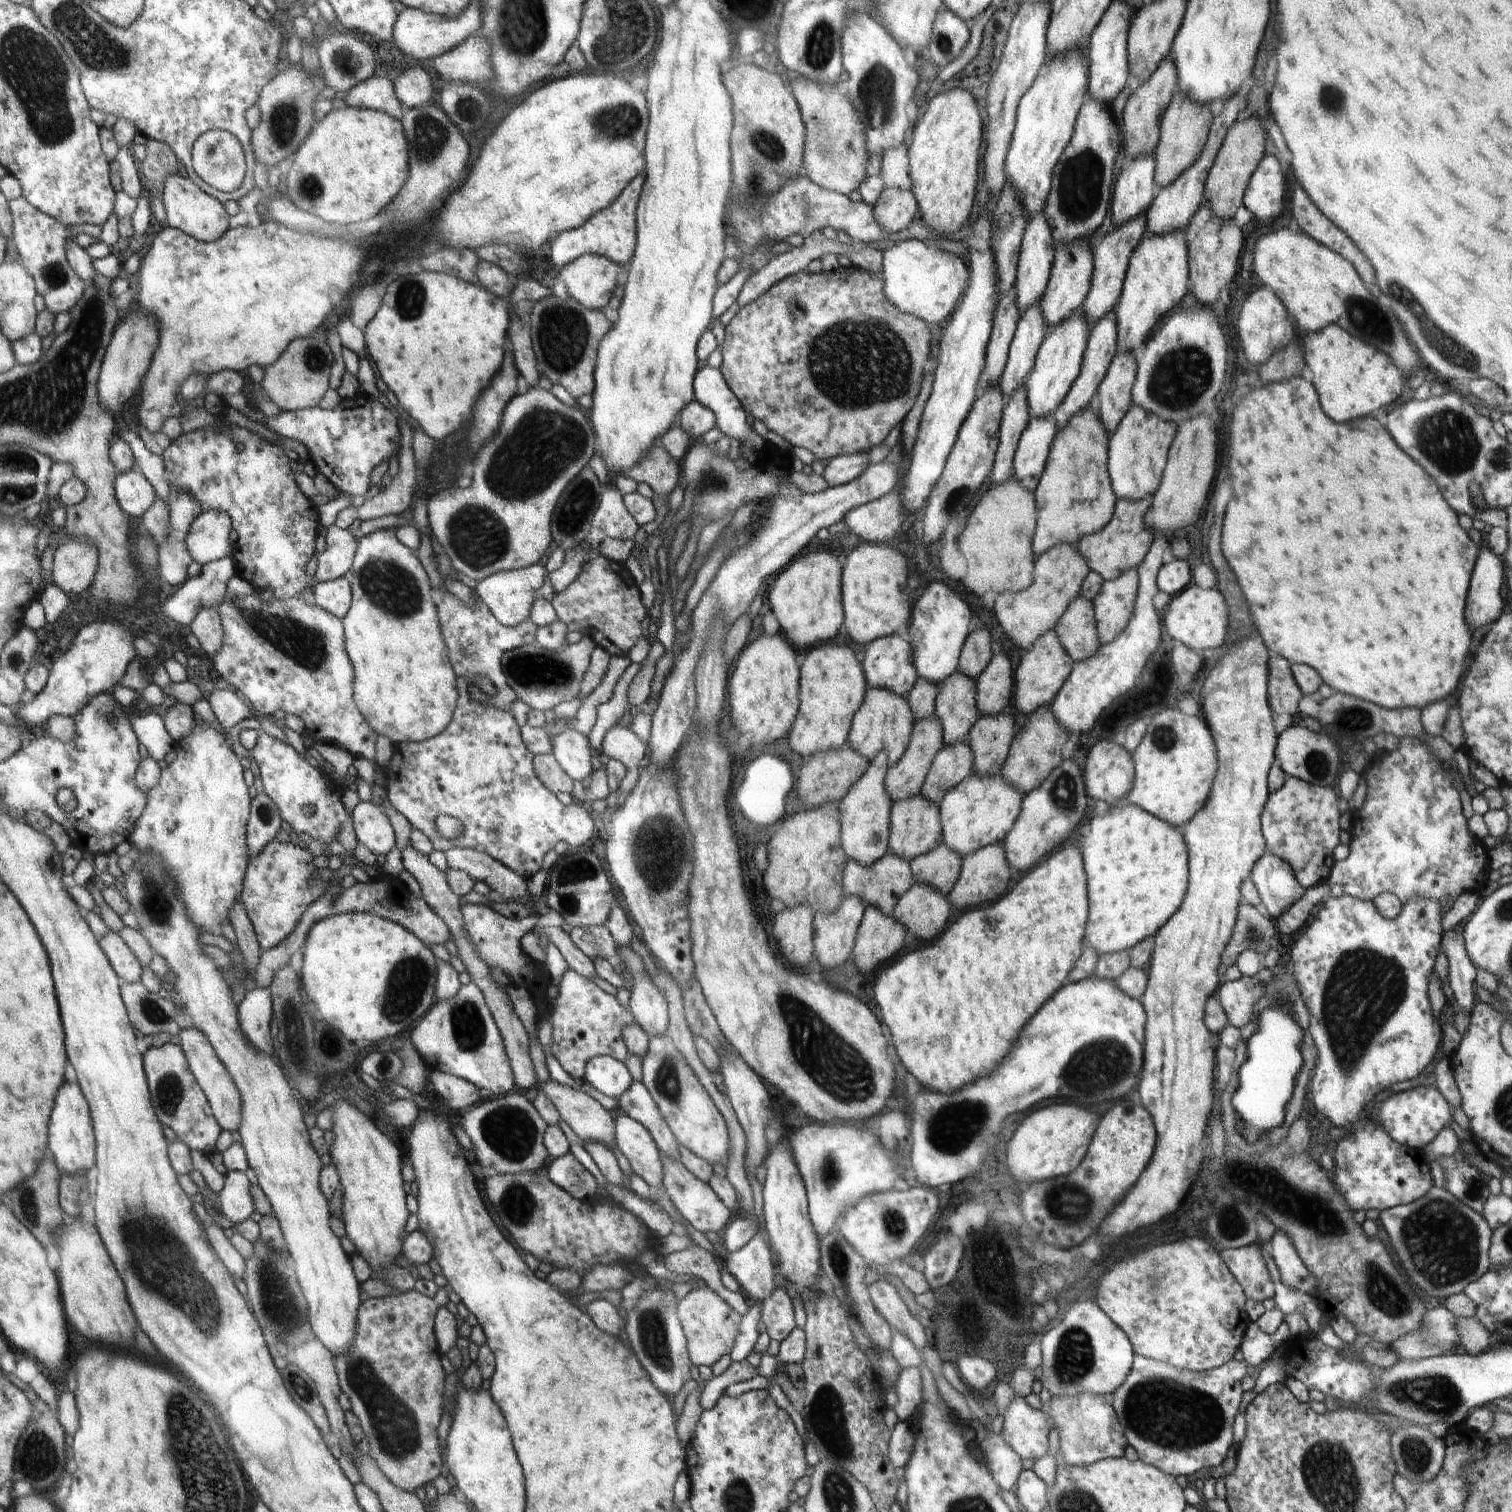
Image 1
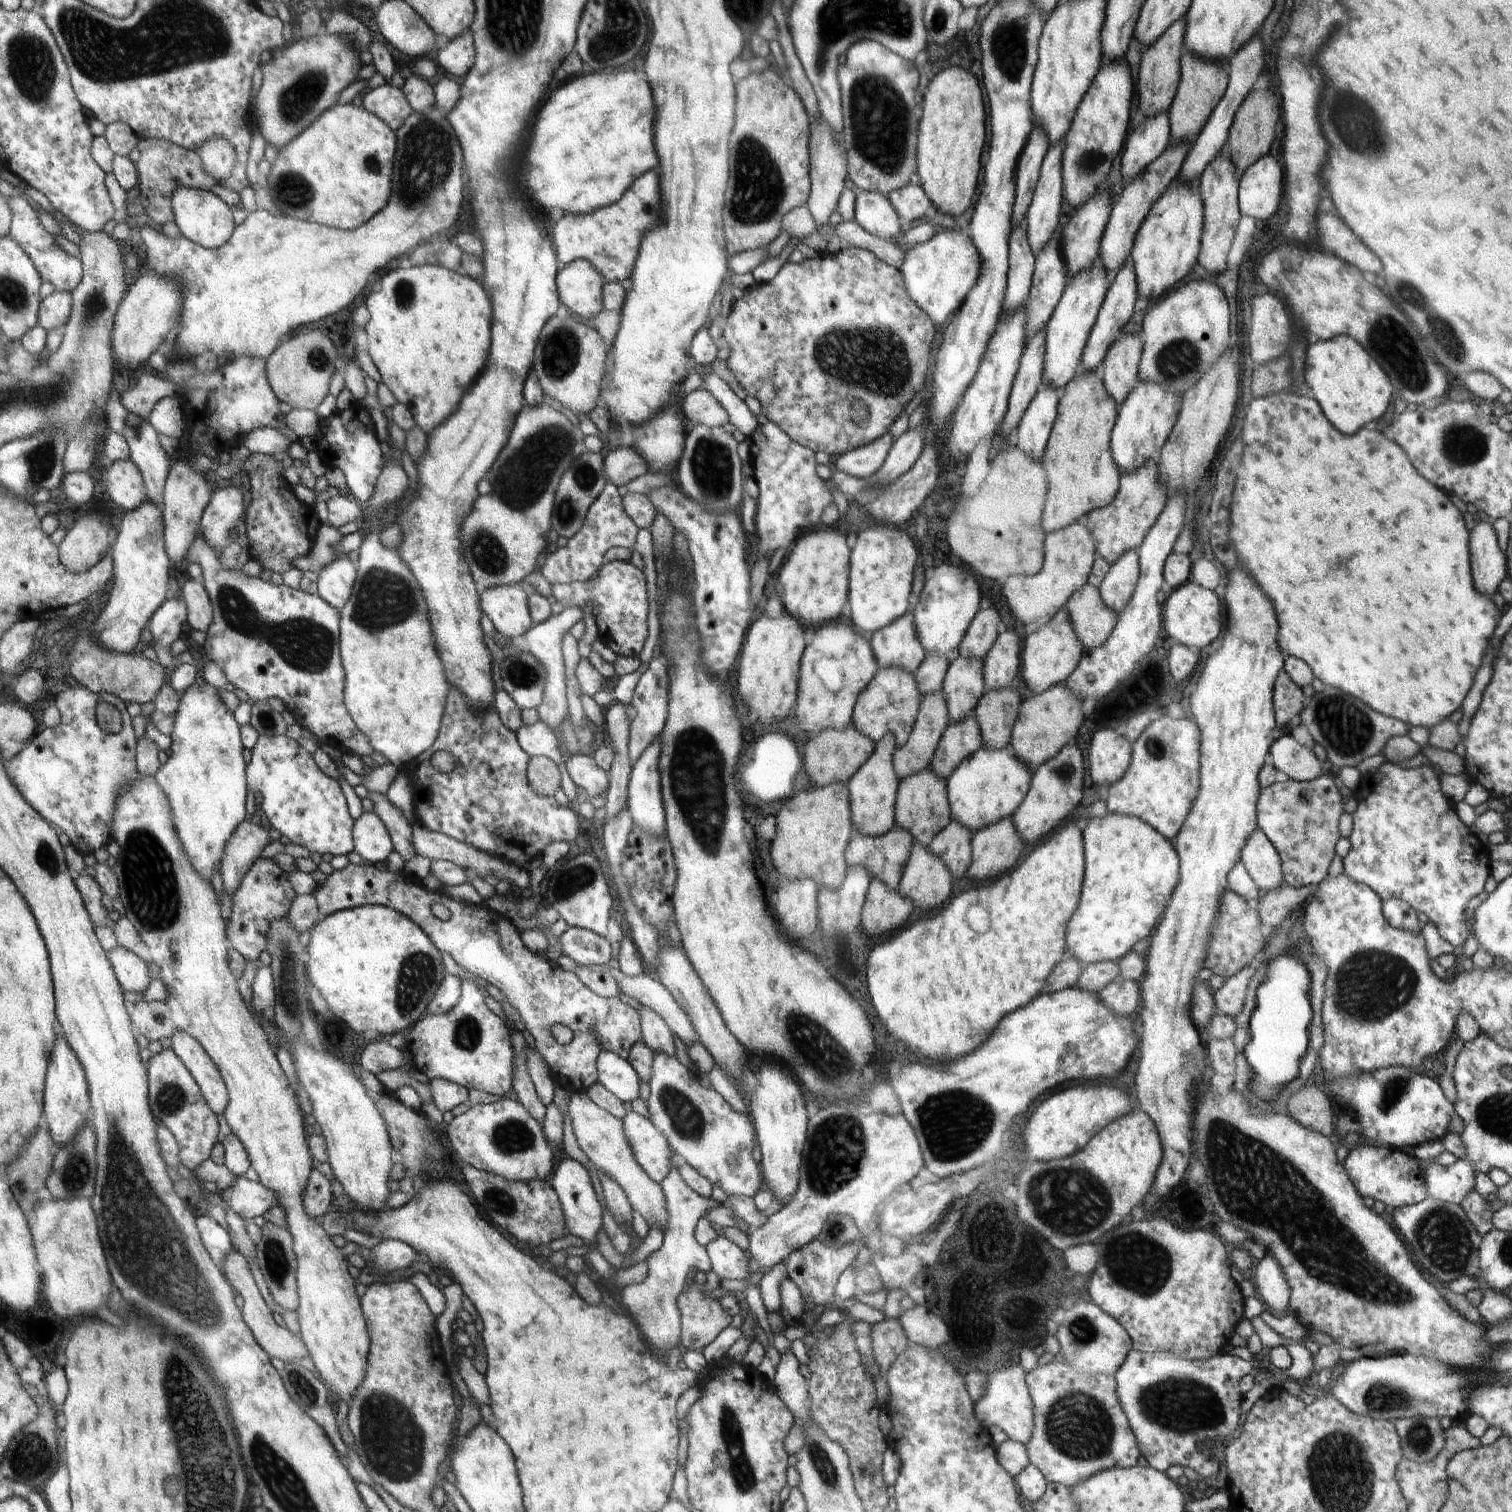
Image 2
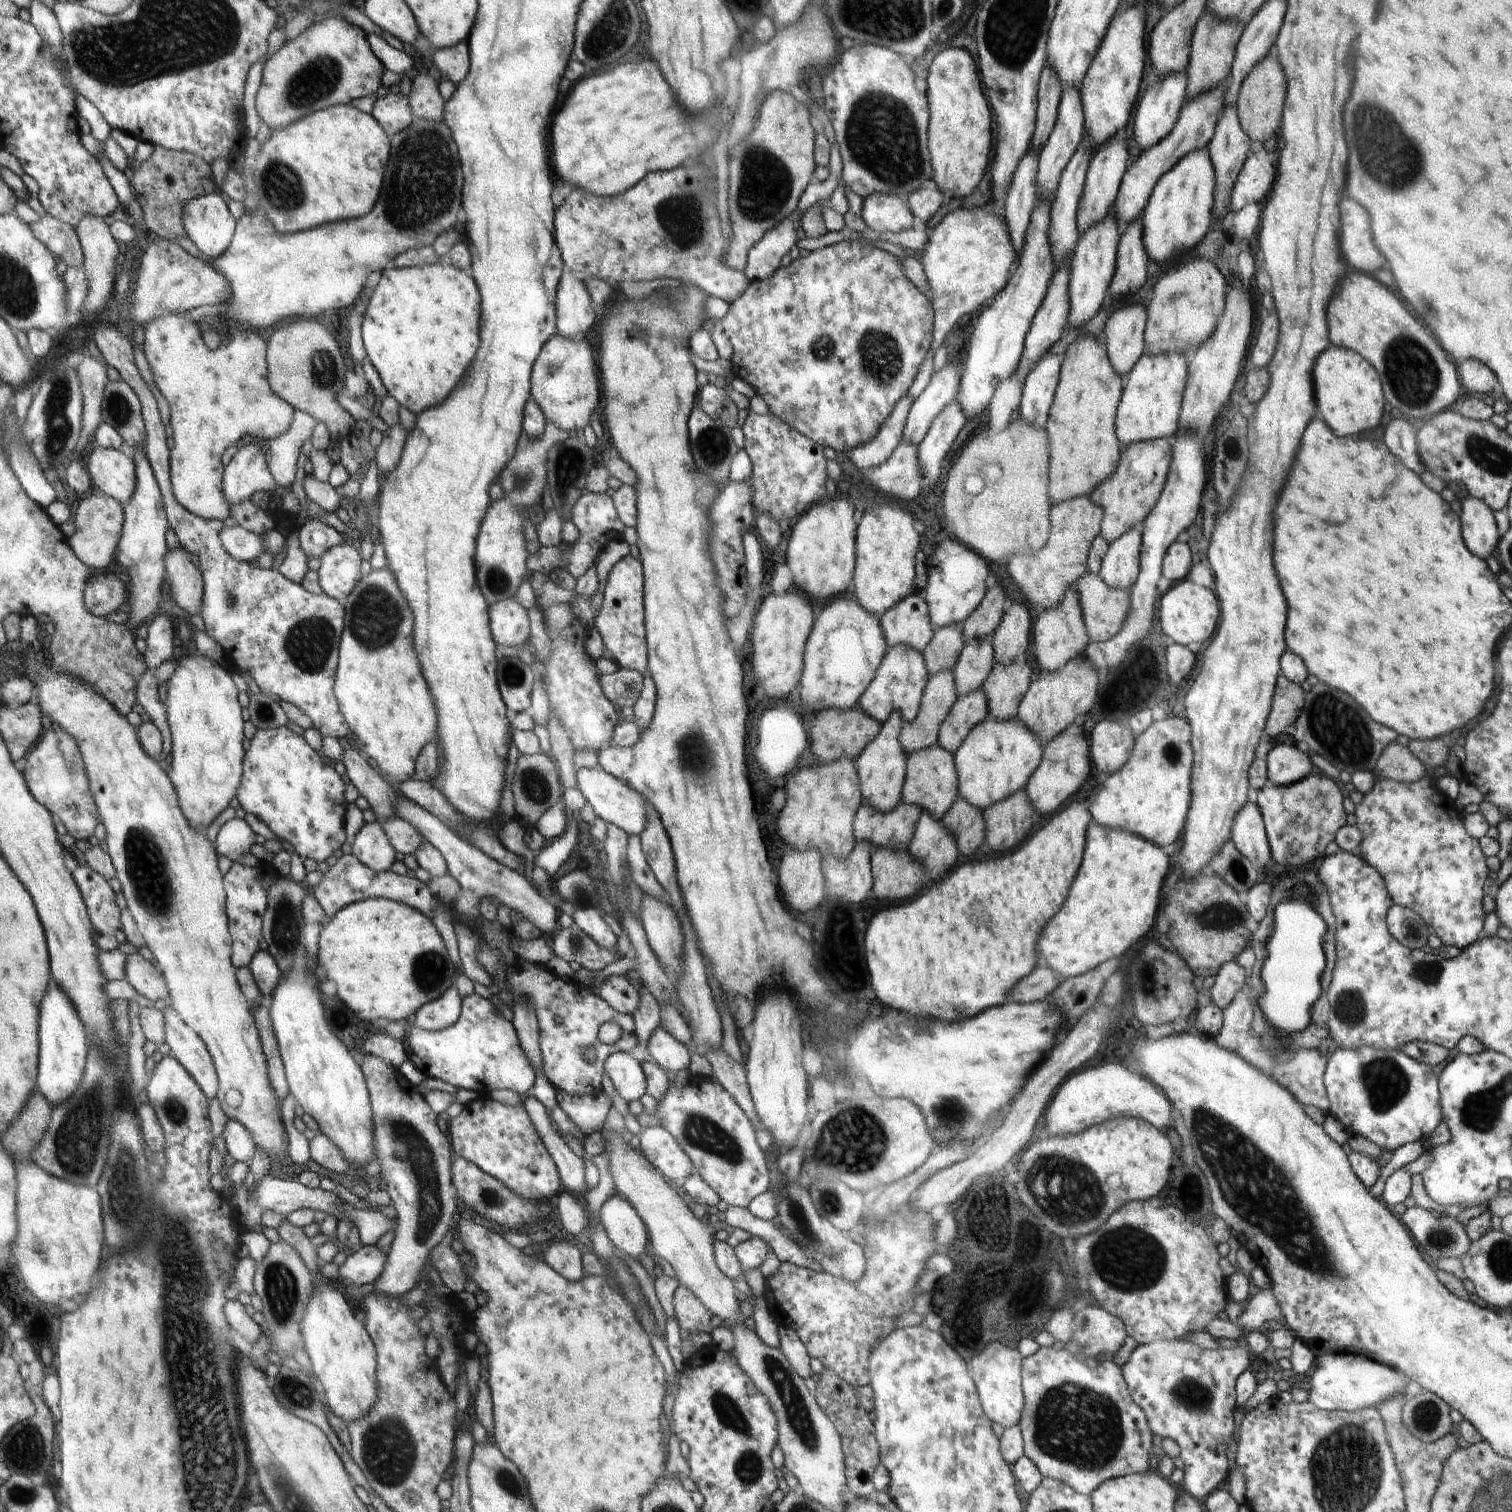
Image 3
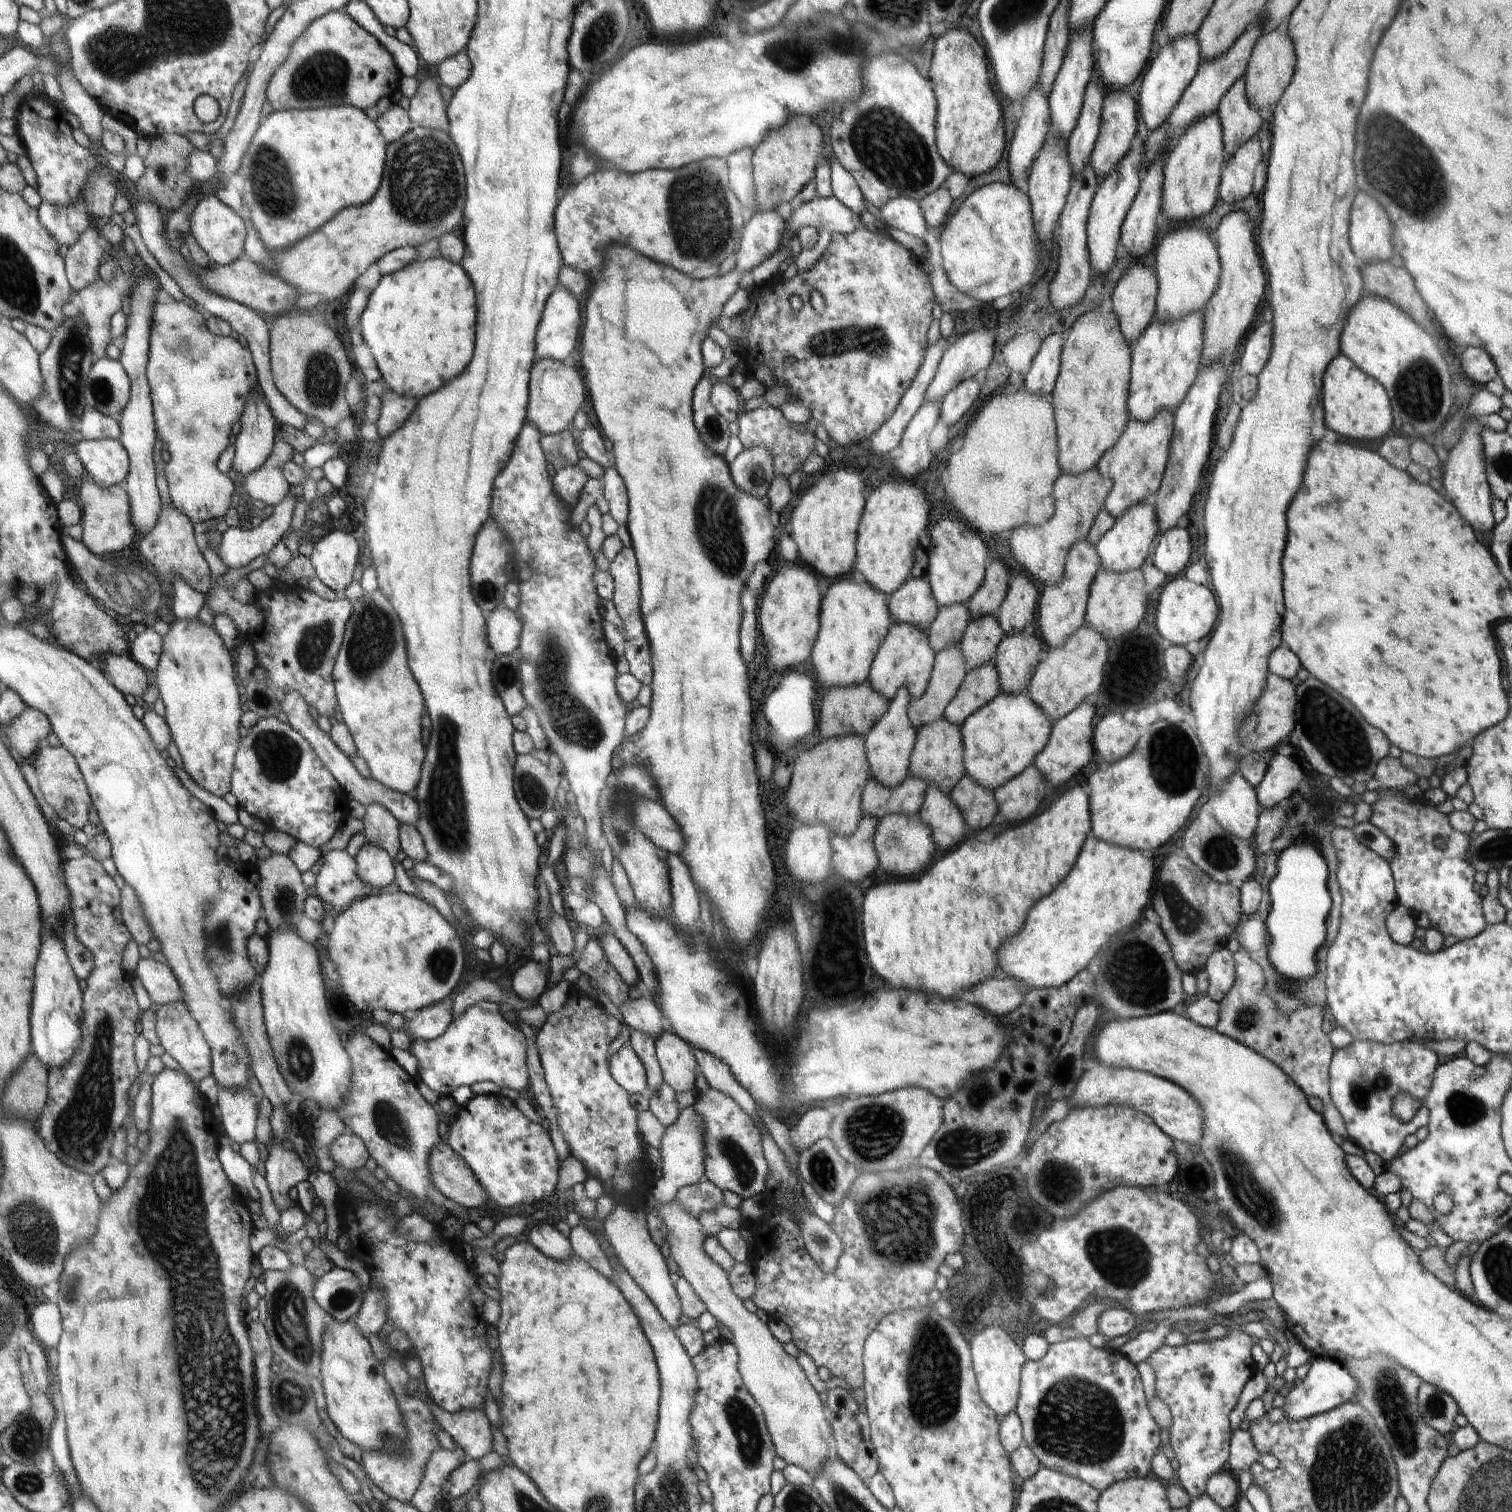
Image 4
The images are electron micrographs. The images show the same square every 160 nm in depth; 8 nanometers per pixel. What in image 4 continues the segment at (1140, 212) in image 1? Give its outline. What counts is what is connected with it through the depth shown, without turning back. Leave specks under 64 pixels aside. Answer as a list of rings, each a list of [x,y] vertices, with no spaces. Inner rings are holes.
[[[1196,35],[1174,41],[1162,39],[1161,49],[1148,68],[1146,78],[1142,81],[1142,88],[1140,88],[1142,92],[1140,92],[1138,113],[1144,119],[1148,132],[1154,132],[1172,114],[1177,102],[1194,78],[1200,63],[1201,56]]]

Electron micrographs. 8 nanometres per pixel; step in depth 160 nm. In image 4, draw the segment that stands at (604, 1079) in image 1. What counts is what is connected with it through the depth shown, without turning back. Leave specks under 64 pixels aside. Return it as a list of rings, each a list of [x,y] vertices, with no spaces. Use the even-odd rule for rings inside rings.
[[[630,1040],[626,1041],[620,1050],[610,1058],[610,1072],[613,1079],[630,1094],[646,1094],[648,1088],[648,1073],[641,1057],[634,1052]]]

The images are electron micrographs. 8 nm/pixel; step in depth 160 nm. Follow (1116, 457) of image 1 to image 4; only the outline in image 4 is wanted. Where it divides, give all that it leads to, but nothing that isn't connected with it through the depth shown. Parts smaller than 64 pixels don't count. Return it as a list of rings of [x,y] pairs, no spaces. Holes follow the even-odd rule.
[[[1192,313],[1174,323],[1152,322],[1139,336],[1131,351],[1127,411],[1129,418],[1148,423],[1160,411],[1174,411],[1186,398],[1187,390],[1200,370],[1203,349],[1203,314]]]

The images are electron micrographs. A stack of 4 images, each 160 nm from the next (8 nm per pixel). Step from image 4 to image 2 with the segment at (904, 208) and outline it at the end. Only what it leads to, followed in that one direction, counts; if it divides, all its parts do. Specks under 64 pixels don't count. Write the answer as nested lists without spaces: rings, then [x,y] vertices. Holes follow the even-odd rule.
[[[879,192],[855,194],[855,221],[881,239],[898,238],[900,232],[900,219],[892,203]]]

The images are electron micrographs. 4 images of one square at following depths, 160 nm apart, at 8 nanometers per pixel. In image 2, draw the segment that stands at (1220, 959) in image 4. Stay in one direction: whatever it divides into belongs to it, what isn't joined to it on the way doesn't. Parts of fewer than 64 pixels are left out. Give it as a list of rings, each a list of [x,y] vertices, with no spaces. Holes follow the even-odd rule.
[[[1257,965],[1244,967],[1234,976],[1227,978],[1222,988],[1216,990],[1213,1000],[1220,1013],[1235,1018],[1242,1011],[1246,990],[1257,969]]]

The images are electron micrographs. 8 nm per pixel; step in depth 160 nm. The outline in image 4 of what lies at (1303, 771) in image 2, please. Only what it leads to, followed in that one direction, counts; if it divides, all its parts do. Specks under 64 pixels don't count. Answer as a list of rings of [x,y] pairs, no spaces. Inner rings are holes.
[[[1282,750],[1269,756],[1266,774],[1255,788],[1260,809],[1273,807],[1290,800],[1304,778],[1296,760],[1286,758]]]

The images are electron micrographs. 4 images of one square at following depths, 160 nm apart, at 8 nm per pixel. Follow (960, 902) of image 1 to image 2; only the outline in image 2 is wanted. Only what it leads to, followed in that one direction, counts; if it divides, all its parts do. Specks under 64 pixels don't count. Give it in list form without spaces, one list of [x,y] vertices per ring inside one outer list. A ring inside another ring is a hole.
[[[1012,817],[974,832],[970,839],[971,864],[966,878],[982,882],[1008,872],[1020,858],[1024,844],[1015,834]]]

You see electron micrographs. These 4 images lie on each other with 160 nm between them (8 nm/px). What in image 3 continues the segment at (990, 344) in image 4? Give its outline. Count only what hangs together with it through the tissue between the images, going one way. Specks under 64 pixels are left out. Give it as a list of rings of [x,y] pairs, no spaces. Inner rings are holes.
[[[954,360],[947,362],[937,374],[932,374],[926,389],[910,407],[903,432],[904,441],[915,445],[922,442],[935,416],[955,400],[963,372],[962,362]]]

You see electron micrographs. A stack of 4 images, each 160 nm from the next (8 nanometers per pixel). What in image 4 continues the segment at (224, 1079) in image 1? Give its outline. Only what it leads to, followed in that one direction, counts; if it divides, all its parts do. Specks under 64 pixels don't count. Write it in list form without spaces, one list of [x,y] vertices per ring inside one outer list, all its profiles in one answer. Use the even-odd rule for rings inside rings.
[[[174,1001],[160,1005],[156,1015],[156,1031],[160,1037],[160,1044],[164,1047],[165,1052],[168,1052],[180,1064],[181,1070],[190,1079],[199,1083],[207,1077],[212,1077],[213,1059],[210,1045],[206,1042],[203,1032],[185,1004],[182,1001]]]

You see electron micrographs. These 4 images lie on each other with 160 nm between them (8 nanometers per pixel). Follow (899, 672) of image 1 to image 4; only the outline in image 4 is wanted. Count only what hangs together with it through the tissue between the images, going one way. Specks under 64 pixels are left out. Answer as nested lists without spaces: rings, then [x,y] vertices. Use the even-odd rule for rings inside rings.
[[[926,576],[909,580],[898,591],[894,591],[889,606],[896,623],[908,623],[922,630],[927,630],[929,624],[934,622],[939,609],[932,585]]]

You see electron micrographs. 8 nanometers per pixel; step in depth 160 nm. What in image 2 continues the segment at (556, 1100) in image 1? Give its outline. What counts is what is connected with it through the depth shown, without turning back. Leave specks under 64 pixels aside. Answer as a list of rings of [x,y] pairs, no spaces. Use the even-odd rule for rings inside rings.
[[[576,1091],[570,1097],[568,1114],[576,1140],[595,1169],[610,1175],[624,1189],[634,1210],[640,1212],[650,1227],[660,1225],[665,1230],[667,1208],[663,1190],[660,1183],[653,1181],[638,1164],[633,1149],[626,1140],[624,1121],[594,1104],[587,1094]]]

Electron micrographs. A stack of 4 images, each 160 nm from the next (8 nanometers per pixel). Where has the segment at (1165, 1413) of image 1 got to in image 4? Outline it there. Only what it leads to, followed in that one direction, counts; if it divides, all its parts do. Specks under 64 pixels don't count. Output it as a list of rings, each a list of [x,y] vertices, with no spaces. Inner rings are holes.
[[[1254,1325],[1228,1326],[1227,1336],[1222,1339],[1173,1347],[1162,1345],[1146,1360],[1156,1375],[1156,1396],[1170,1407],[1173,1418],[1169,1444],[1179,1462],[1175,1481],[1192,1500],[1205,1494],[1207,1480],[1213,1474],[1227,1468],[1232,1433],[1229,1414],[1237,1405],[1246,1381],[1258,1370],[1252,1356],[1255,1342],[1250,1338],[1258,1332]]]

